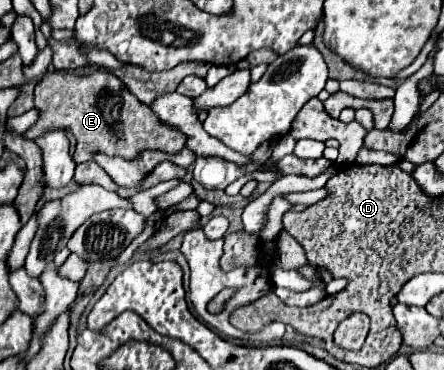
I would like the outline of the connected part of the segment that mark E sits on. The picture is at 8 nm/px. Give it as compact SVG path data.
M105 67L87 75L49 71L49 75L43 75L43 79L35 85L35 107L41 111L41 117L23 135L27 135L27 139L37 139L49 131L69 129L77 139L75 163L91 161L95 151L135 157L143 149L163 149L167 153L175 153L185 143L185 135L177 127L163 123L151 107L141 103L123 83L115 91L115 75L111 75Z

